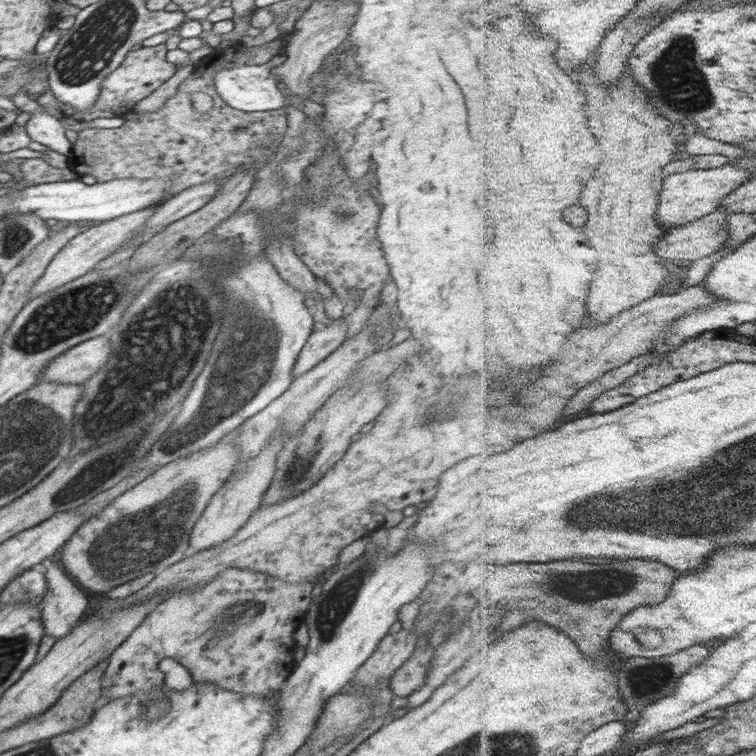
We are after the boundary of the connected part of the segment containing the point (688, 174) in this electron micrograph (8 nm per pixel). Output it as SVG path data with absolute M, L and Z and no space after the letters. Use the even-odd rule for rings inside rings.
M728 163L713 169L693 168L690 171L682 171L666 177L659 208L659 220L665 227L679 227L702 217L708 217L709 214L717 211L721 202L729 194L744 186L750 180L752 173L750 169Z

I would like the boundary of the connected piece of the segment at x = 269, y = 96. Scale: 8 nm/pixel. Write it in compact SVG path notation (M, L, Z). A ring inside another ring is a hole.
M242 65L233 69L222 69L213 77L215 91L232 108L244 112L262 112L285 107L285 96L278 88L277 77L266 65Z

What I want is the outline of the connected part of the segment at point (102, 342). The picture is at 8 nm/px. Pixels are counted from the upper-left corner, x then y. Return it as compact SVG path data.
M108 336L90 338L54 357L41 372L39 380L56 384L81 384L106 364L110 354L112 344Z

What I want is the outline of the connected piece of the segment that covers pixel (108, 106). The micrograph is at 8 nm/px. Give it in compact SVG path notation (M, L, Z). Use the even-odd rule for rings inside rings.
M164 43L130 51L122 61L122 64L106 76L106 79L102 82L97 102L88 110L85 110L85 112L80 112L78 118L80 120L90 121L95 118L120 117L126 112L132 112L132 108L134 108L137 102L150 96L153 90L162 86L177 71L178 66L166 60L167 52L168 50Z

